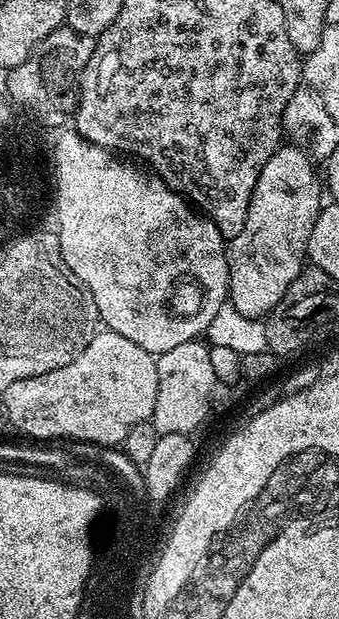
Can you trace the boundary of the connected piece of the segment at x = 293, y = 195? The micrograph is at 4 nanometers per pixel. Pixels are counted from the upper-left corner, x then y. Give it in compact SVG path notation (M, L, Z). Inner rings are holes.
M283 144L269 156L261 168L261 176L257 176L245 224L241 232L227 242L227 296L241 316L262 319L270 314L285 296L289 284L305 269L309 236L321 213L321 178L311 167L312 155L304 147L303 150Z

